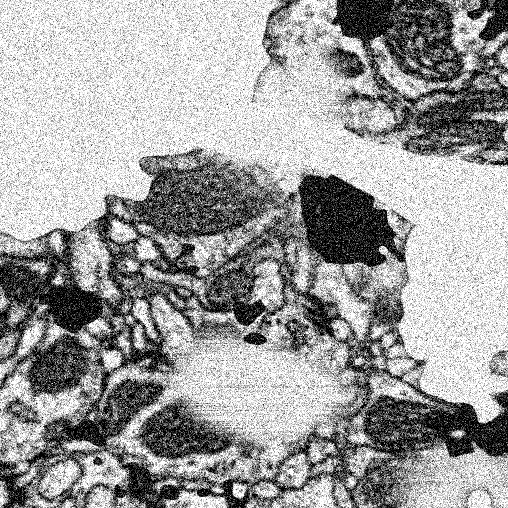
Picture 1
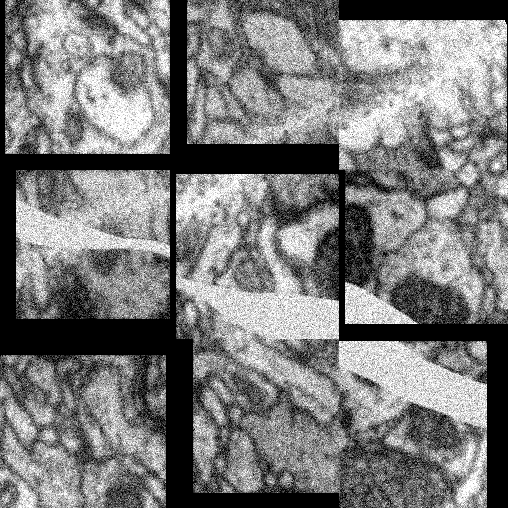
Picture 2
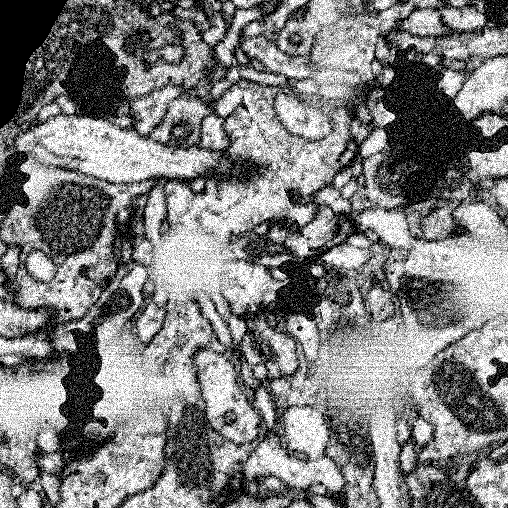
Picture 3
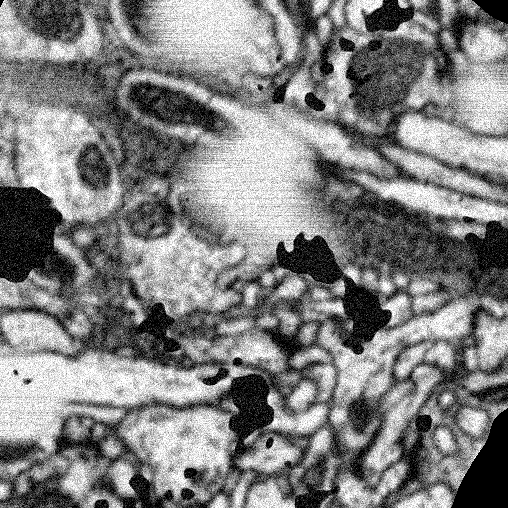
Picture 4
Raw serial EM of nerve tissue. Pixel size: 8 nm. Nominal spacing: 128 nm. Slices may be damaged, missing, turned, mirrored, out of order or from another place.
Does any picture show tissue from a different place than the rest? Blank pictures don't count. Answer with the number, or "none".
none

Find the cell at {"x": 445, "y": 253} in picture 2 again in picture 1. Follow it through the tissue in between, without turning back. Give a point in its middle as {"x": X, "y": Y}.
{"x": 322, "y": 36}

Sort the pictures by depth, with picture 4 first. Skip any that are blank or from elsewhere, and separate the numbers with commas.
4, 3, 2, 1

